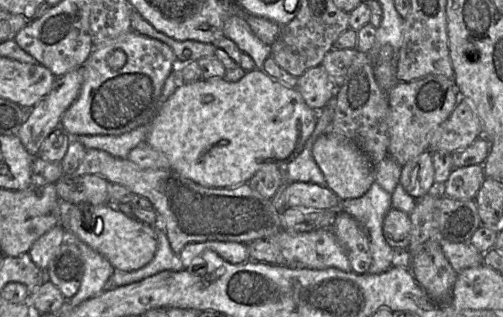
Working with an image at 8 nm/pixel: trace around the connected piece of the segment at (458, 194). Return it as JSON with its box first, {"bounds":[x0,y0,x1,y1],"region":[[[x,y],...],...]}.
{"bounds":[441,165,484,200],"region":[[[482,165],[454,168],[442,186],[441,194],[455,200],[474,200],[484,179]]]}

